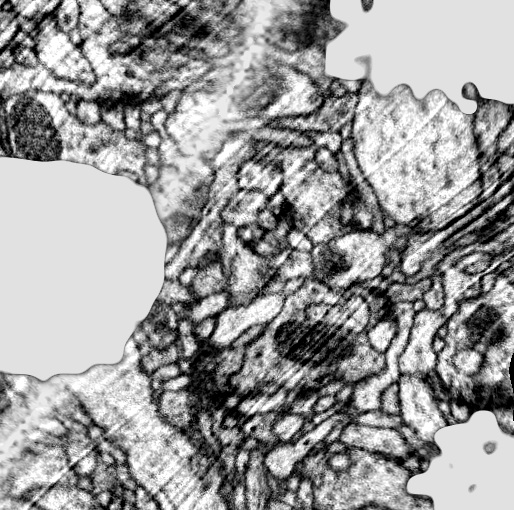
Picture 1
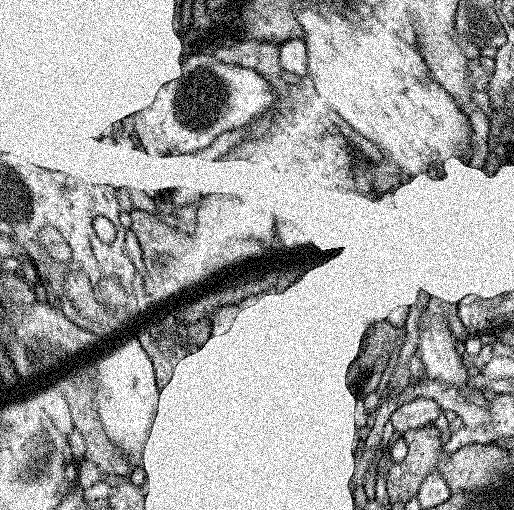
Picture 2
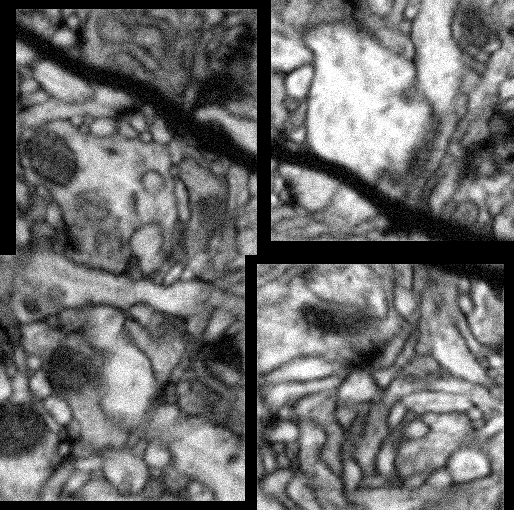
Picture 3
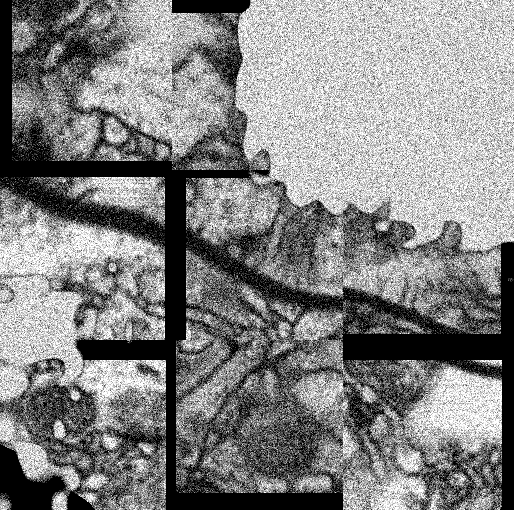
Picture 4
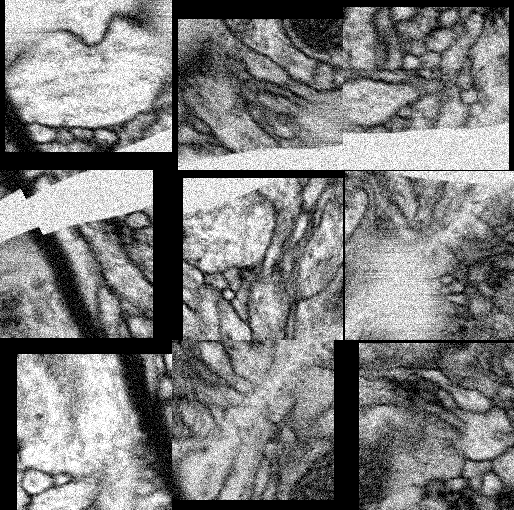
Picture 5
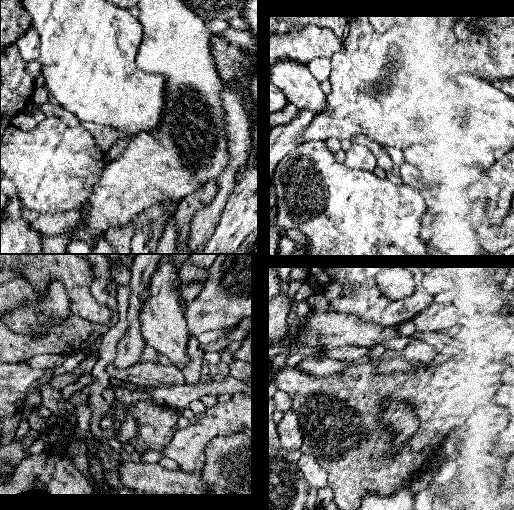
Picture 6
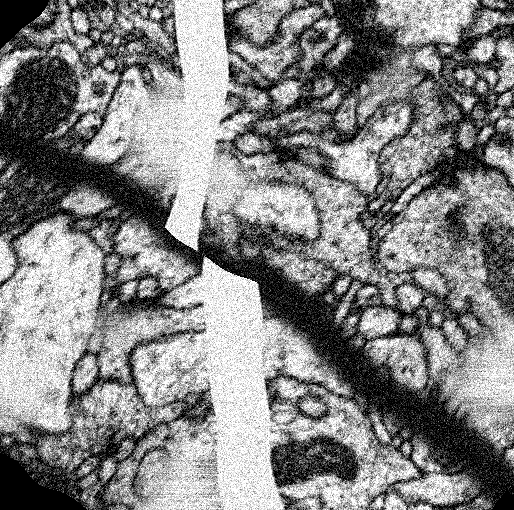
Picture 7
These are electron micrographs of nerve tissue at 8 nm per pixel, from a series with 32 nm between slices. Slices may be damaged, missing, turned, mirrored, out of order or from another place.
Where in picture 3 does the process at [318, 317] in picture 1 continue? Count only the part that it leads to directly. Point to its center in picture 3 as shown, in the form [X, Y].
[361, 286]

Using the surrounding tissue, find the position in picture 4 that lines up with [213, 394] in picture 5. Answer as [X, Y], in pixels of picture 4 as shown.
[240, 316]

